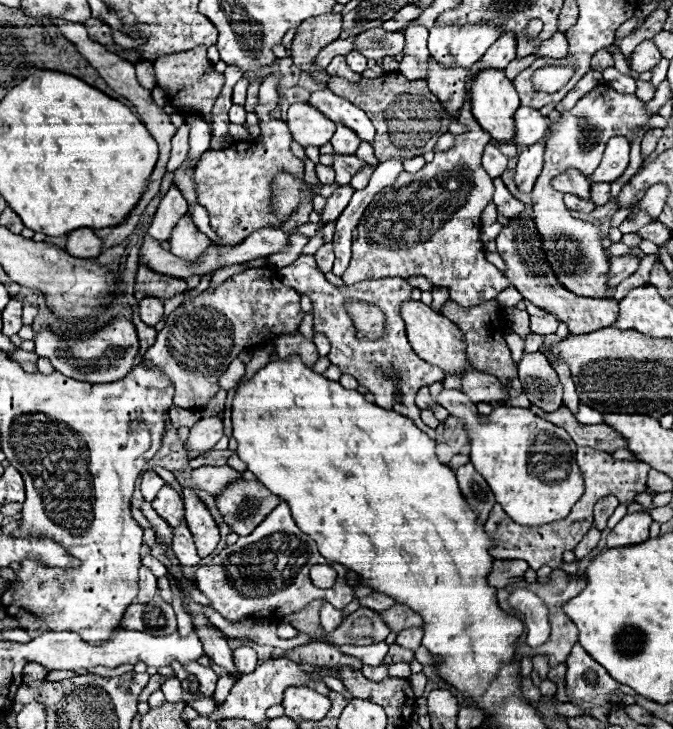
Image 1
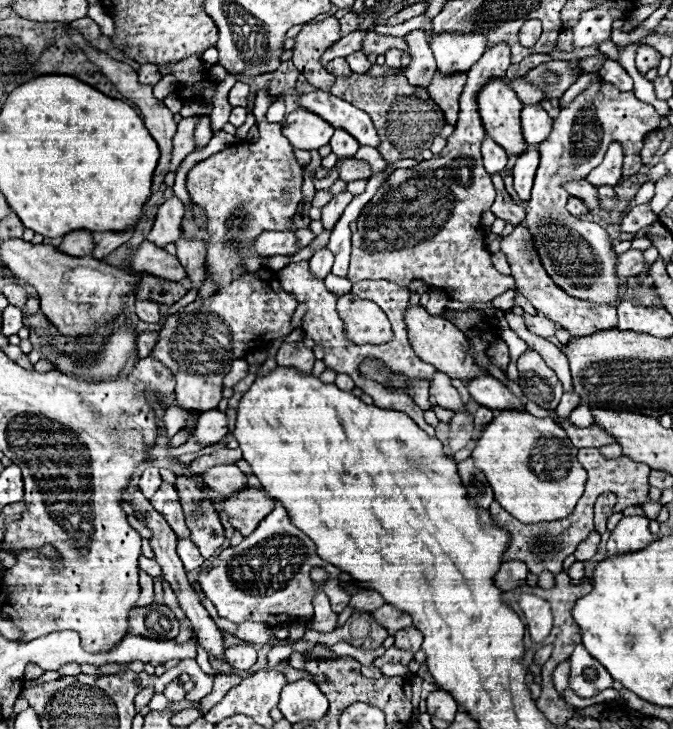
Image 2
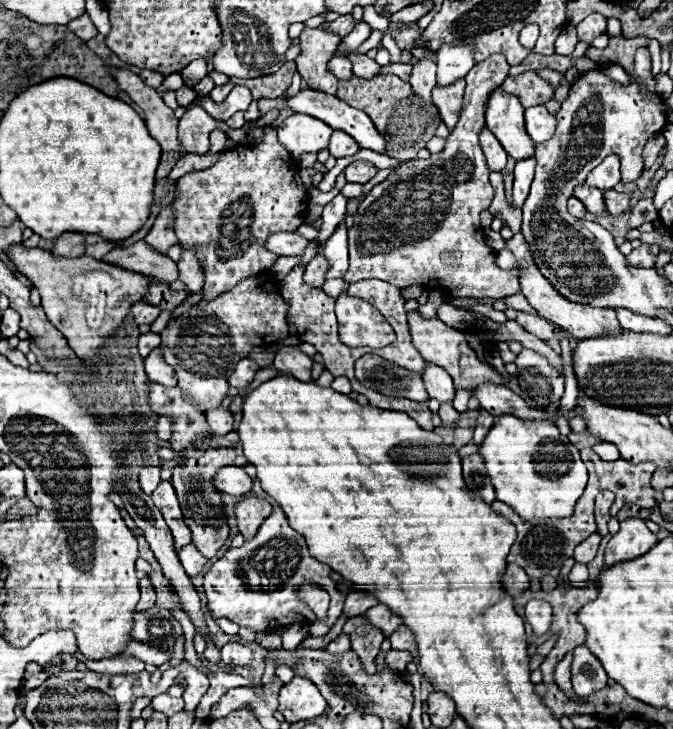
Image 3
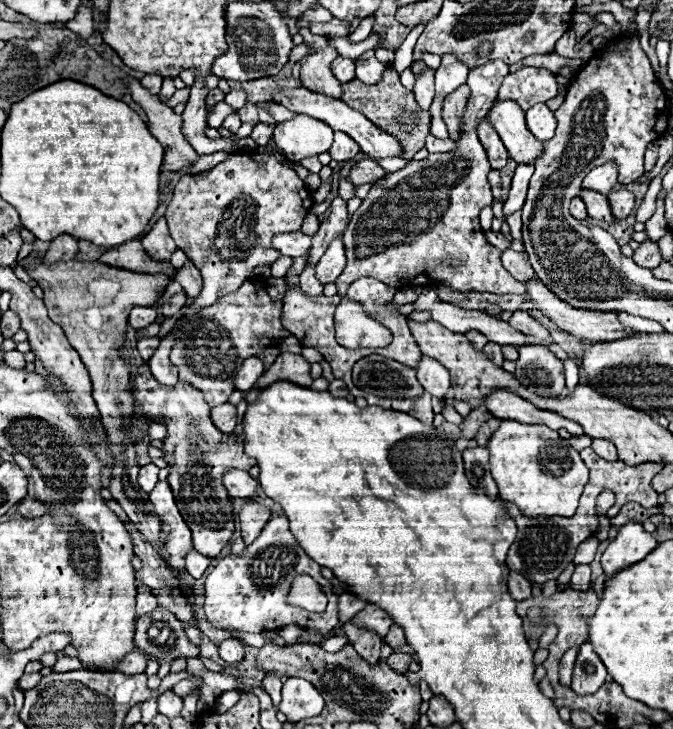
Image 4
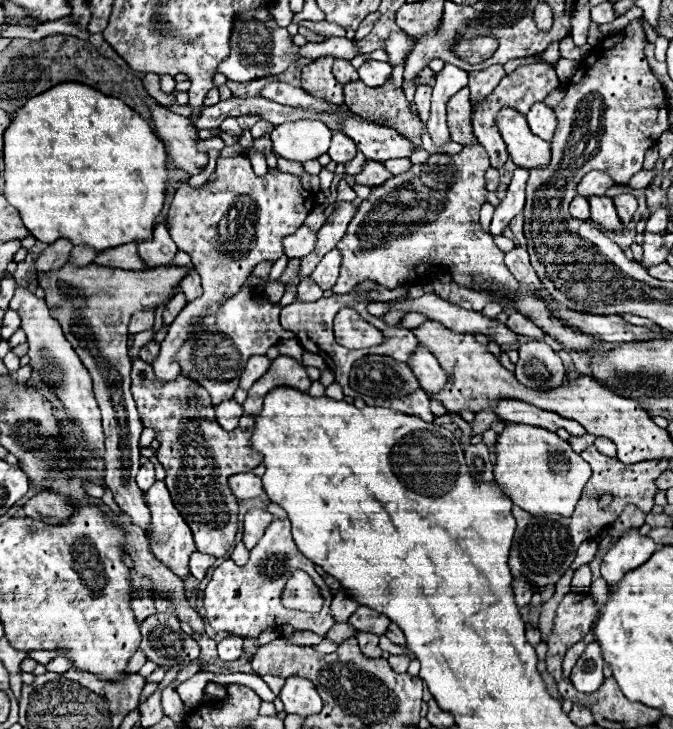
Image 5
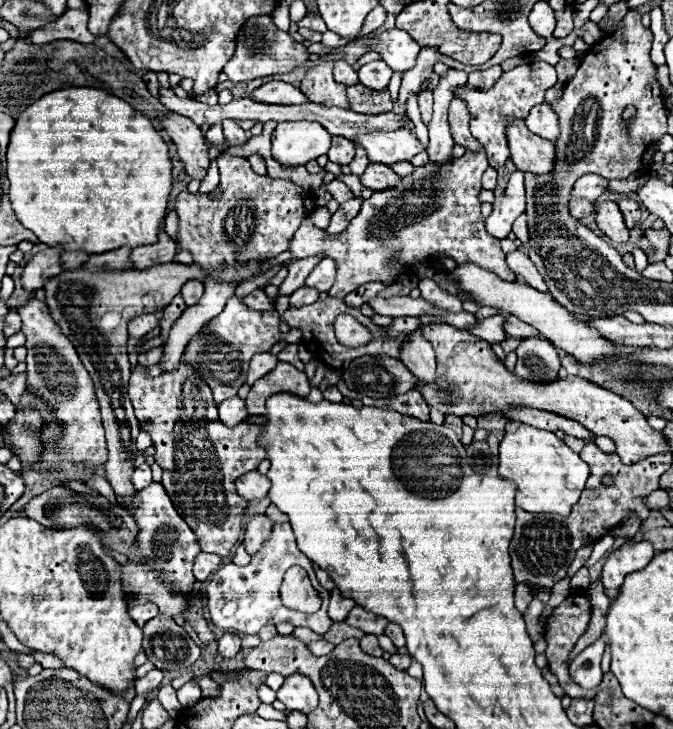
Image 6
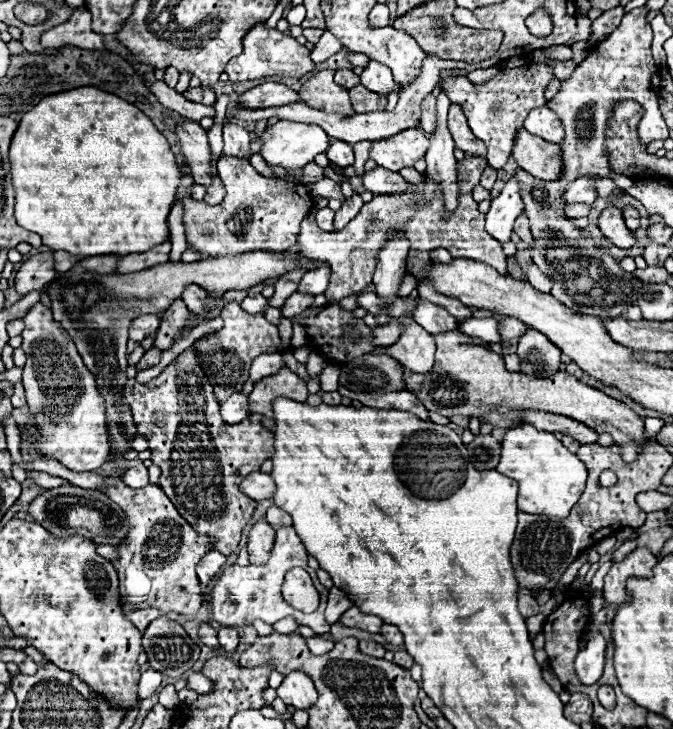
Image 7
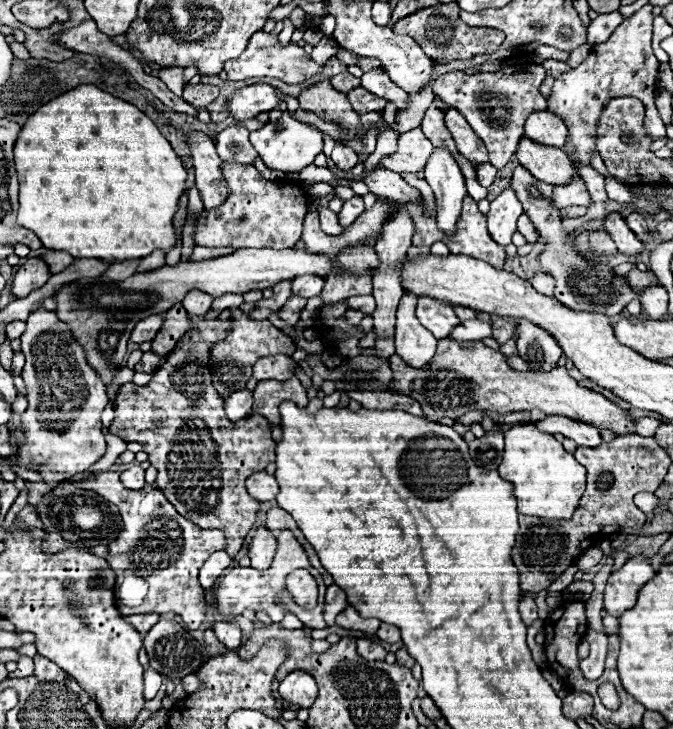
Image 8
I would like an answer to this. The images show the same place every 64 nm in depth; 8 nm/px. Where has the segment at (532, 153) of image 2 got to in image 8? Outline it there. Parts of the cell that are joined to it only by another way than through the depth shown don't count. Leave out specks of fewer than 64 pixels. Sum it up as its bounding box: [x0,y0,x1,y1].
[488,186,522,246]

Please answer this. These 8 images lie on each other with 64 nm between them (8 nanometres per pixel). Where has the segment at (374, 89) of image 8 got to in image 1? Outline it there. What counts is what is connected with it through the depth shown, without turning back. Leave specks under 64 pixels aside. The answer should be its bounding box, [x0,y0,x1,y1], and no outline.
[346,50,366,72]

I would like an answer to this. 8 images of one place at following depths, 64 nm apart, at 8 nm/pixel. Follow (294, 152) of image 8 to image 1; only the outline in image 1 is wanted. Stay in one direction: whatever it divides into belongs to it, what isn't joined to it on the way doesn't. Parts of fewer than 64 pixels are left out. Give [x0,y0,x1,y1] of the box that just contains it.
[288,102,334,146]

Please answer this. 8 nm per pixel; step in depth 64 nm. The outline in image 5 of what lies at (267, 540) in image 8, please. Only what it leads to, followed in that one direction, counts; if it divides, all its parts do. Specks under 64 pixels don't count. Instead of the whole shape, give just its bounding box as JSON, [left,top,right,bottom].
[242,508,274,548]

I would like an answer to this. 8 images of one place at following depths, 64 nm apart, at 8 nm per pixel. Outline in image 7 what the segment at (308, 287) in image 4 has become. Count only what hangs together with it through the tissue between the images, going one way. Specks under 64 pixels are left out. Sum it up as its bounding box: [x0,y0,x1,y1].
[282,292,314,318]

